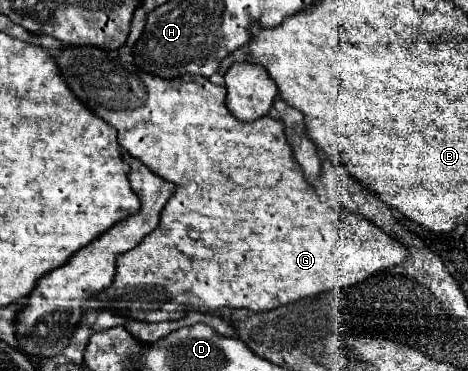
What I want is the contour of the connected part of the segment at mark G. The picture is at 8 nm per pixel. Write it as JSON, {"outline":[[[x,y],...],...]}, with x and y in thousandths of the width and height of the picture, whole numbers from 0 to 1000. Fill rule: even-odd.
{"outline":[[[147,124],[147,129],[135,129],[135,135],[126,135],[118,146],[118,167],[122,167],[126,194],[139,210],[143,232],[152,237],[152,248],[203,313],[220,318],[224,329],[233,329],[237,340],[250,345],[254,383],[259,383],[263,404],[271,404],[284,426],[301,431],[318,458],[327,458],[327,469],[340,469],[348,485],[374,496],[374,518],[361,534],[357,555],[348,561],[344,598],[340,598],[335,615],[310,636],[297,663],[288,663],[284,674],[250,690],[246,755],[241,755],[241,765],[233,776],[224,776],[207,798],[216,836],[237,836],[237,841],[250,841],[263,857],[297,863],[297,868],[344,868],[340,846],[323,846],[327,809],[335,809],[340,819],[353,819],[353,814],[378,819],[374,825],[378,841],[374,846],[357,846],[370,863],[374,857],[382,863],[395,841],[408,841],[408,836],[455,841],[455,836],[468,836],[468,830],[528,830],[528,836],[541,836],[541,841],[571,841],[579,830],[596,830],[605,819],[622,819],[622,814],[656,803],[656,798],[673,798],[673,792],[694,787],[694,782],[737,776],[737,771],[776,760],[776,749],[801,739],[806,728],[823,728],[827,717],[844,717],[844,706],[861,706],[861,663],[844,642],[835,642],[831,631],[823,631],[806,609],[788,604],[788,593],[780,593],[780,588],[771,588],[763,577],[737,571],[737,566],[720,571],[720,566],[712,566],[707,555],[699,555],[694,544],[686,544],[677,534],[669,501],[656,496],[643,447],[626,426],[626,404],[618,399],[618,388],[609,377],[605,334],[592,318],[562,313],[562,318],[541,323],[541,329],[515,329],[502,313],[494,313],[494,302],[476,280],[476,270],[481,270],[481,237],[476,232],[451,226],[434,205],[387,205],[387,210],[353,216],[353,210],[318,199],[318,210],[314,210],[314,194],[301,194],[301,183],[293,183],[284,173],[271,173],[271,167],[259,167],[259,156],[250,146],[229,140],[220,129],[203,129],[203,124]]]}

